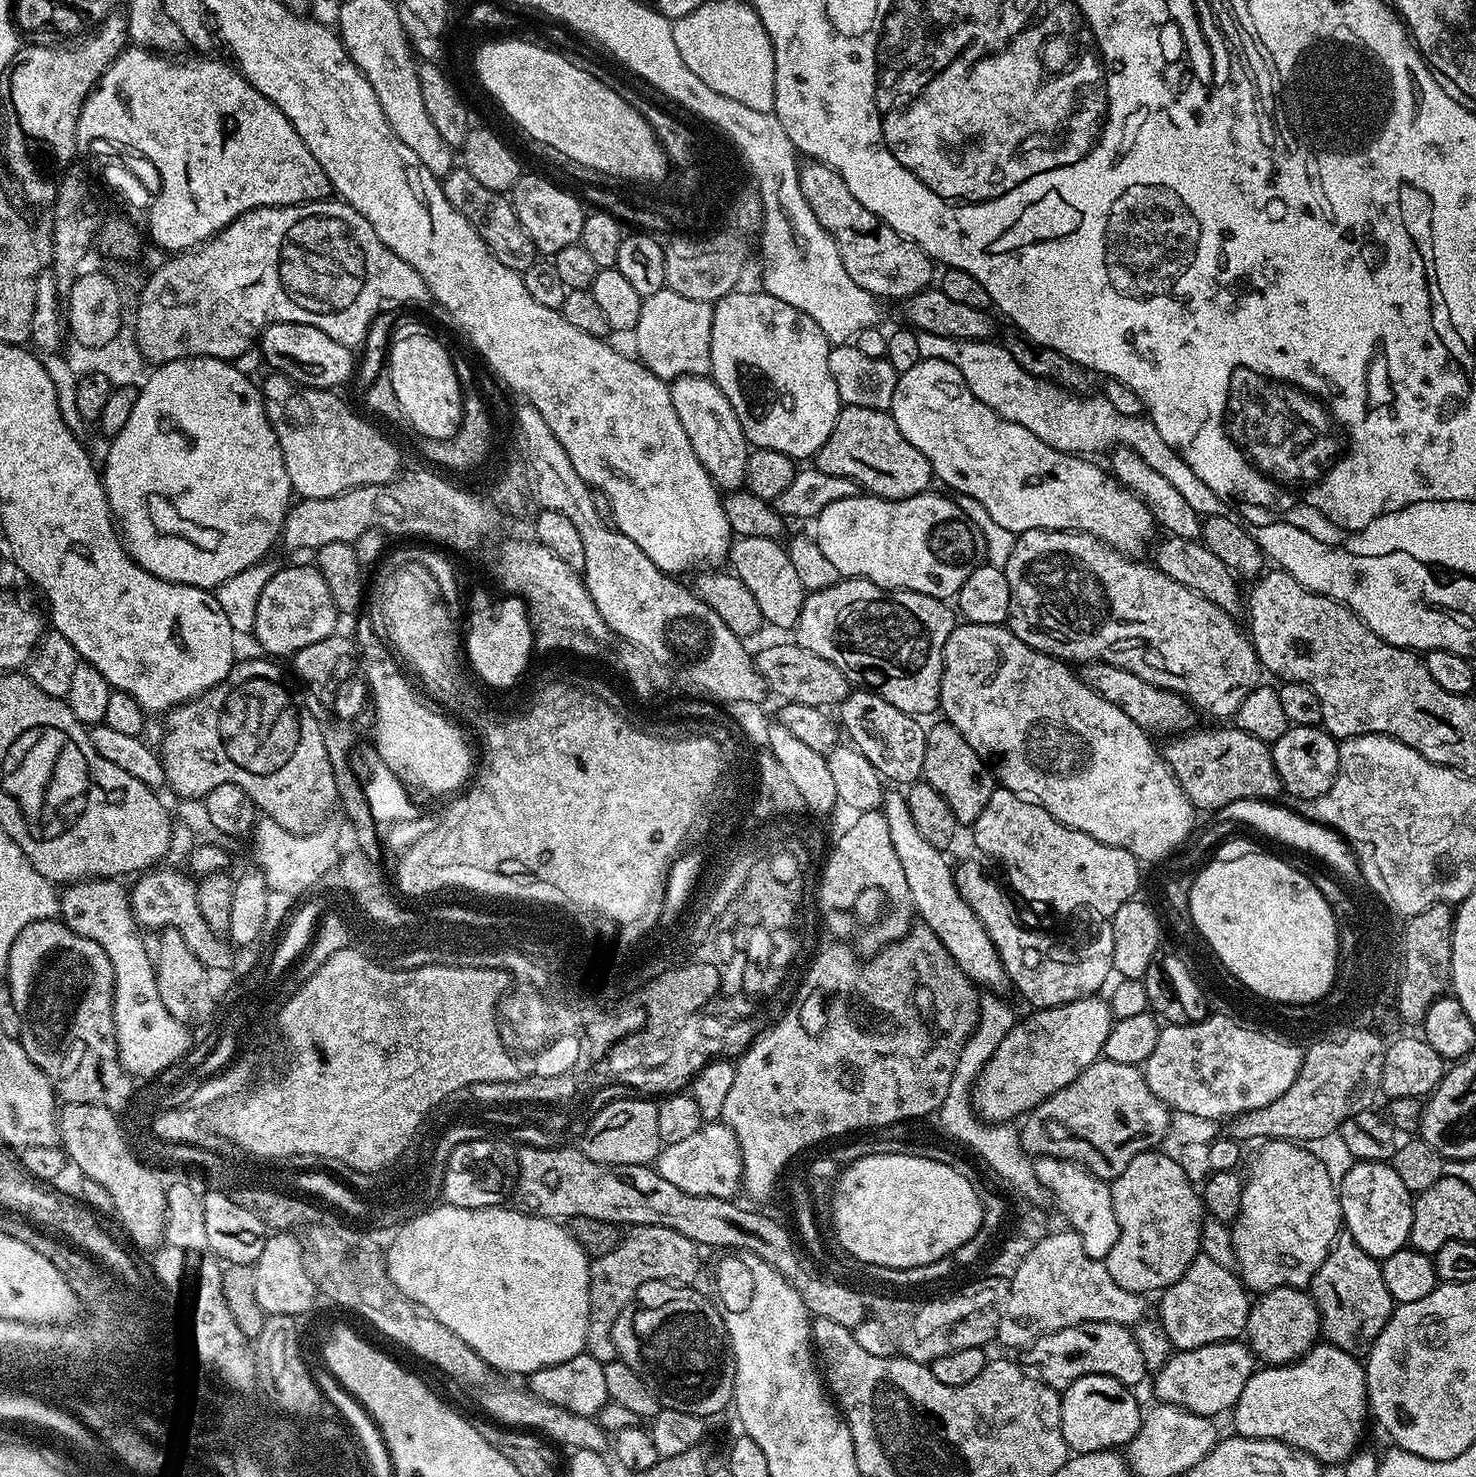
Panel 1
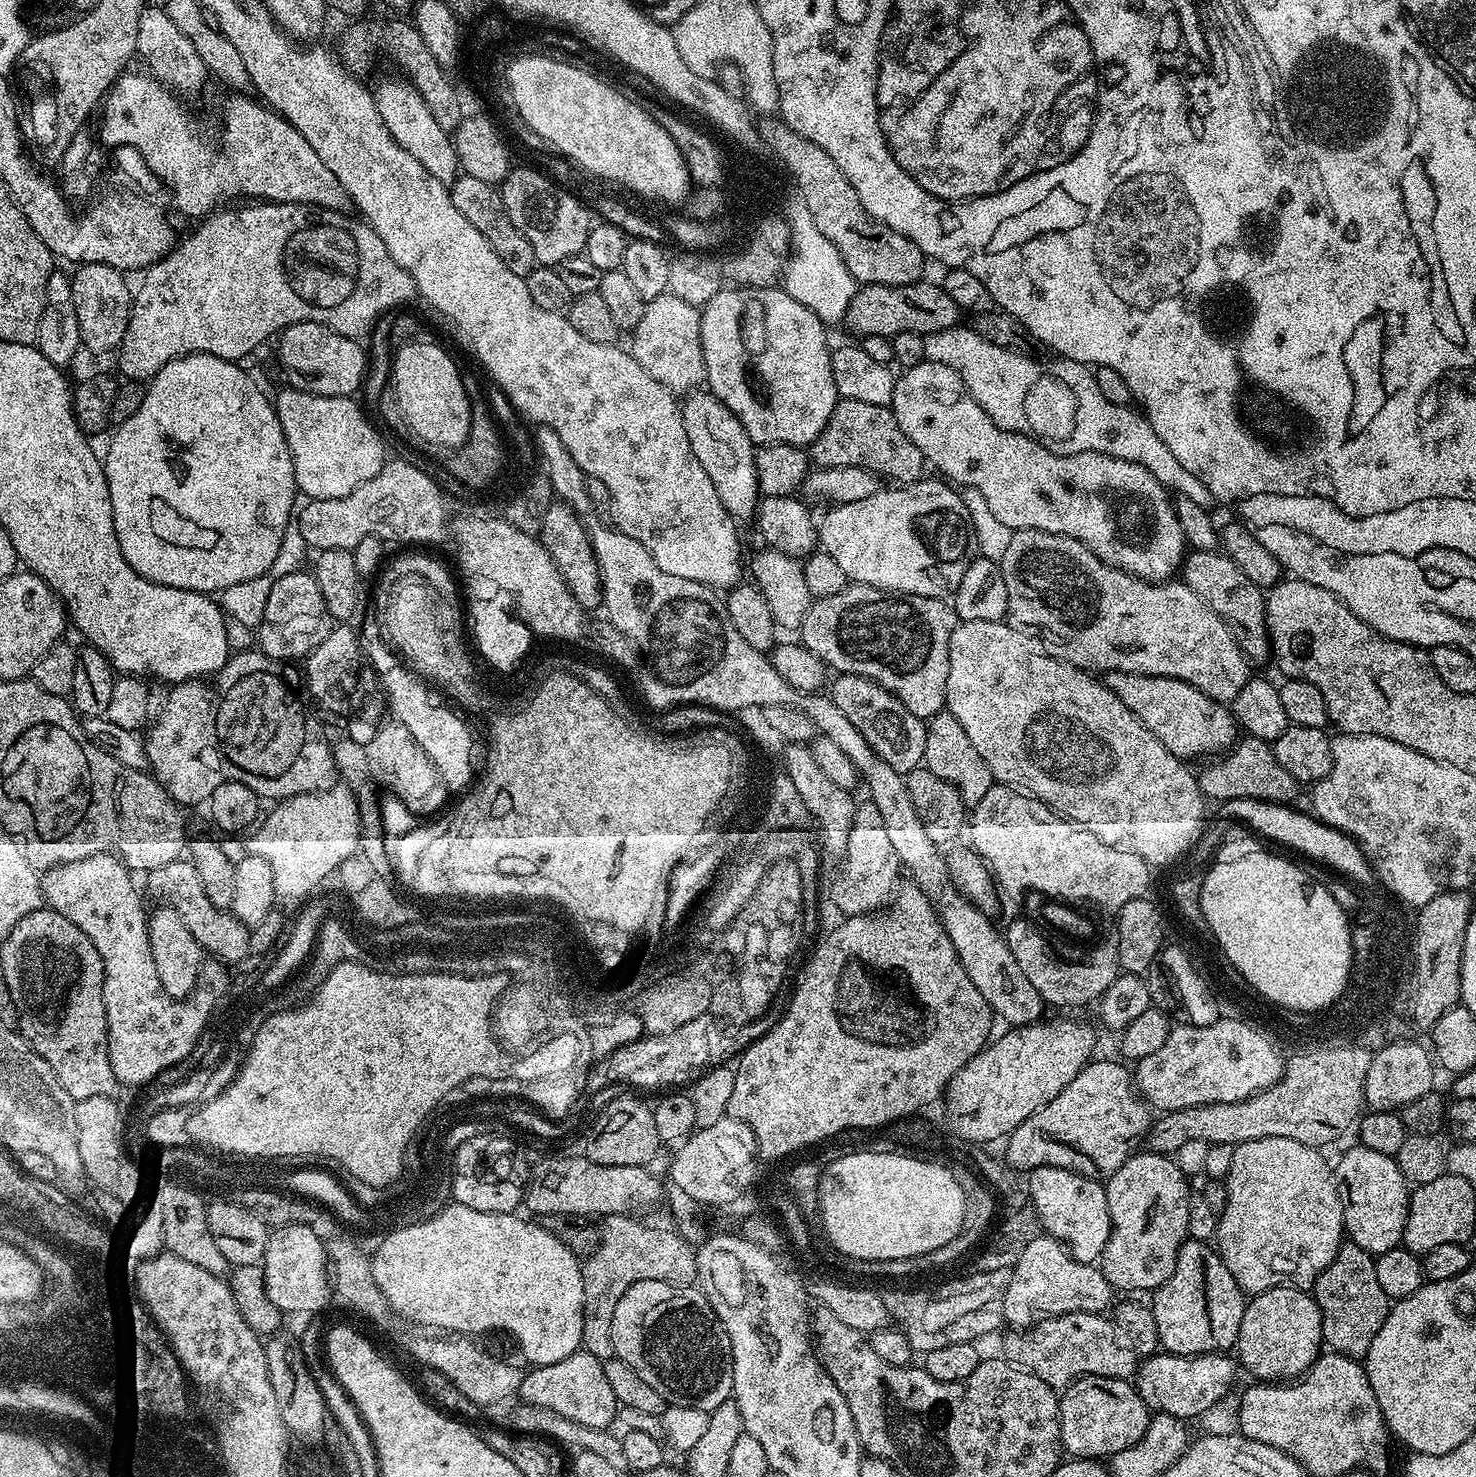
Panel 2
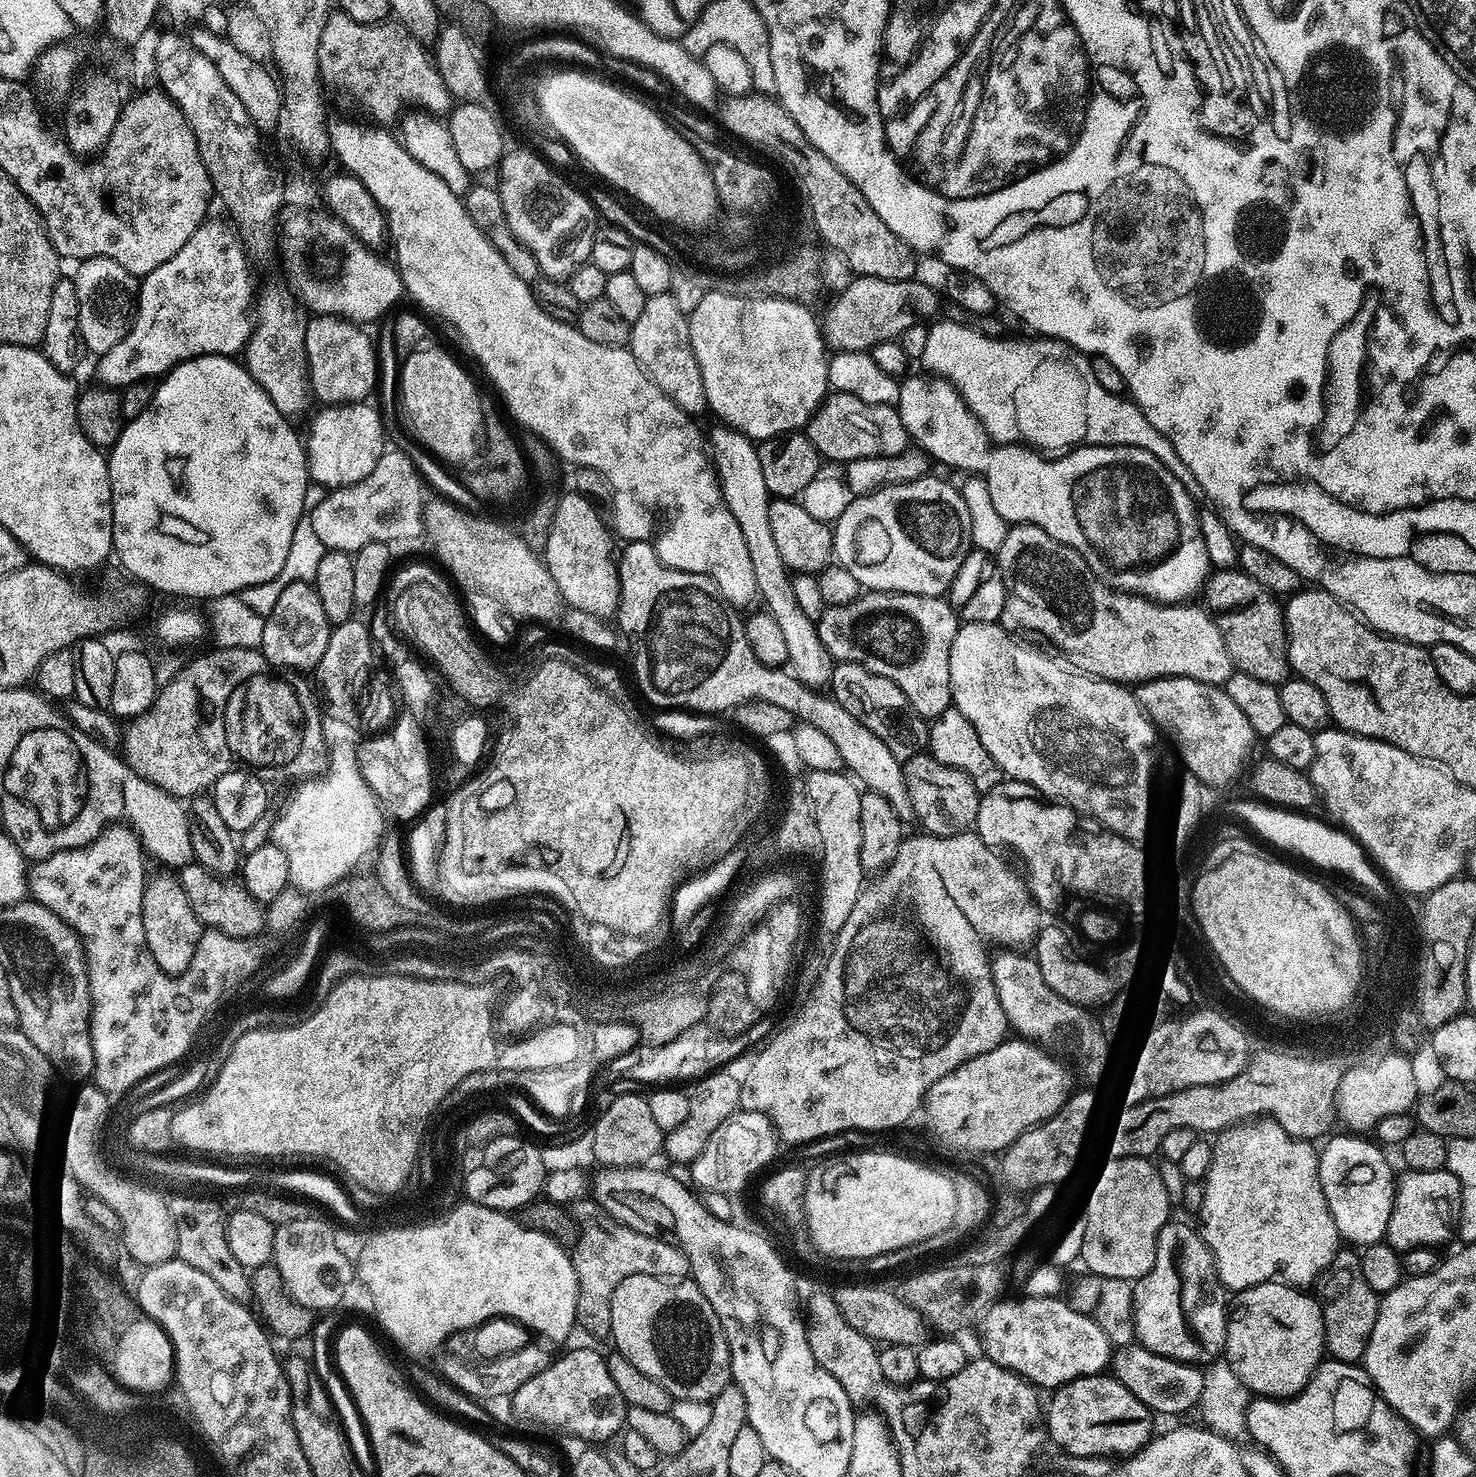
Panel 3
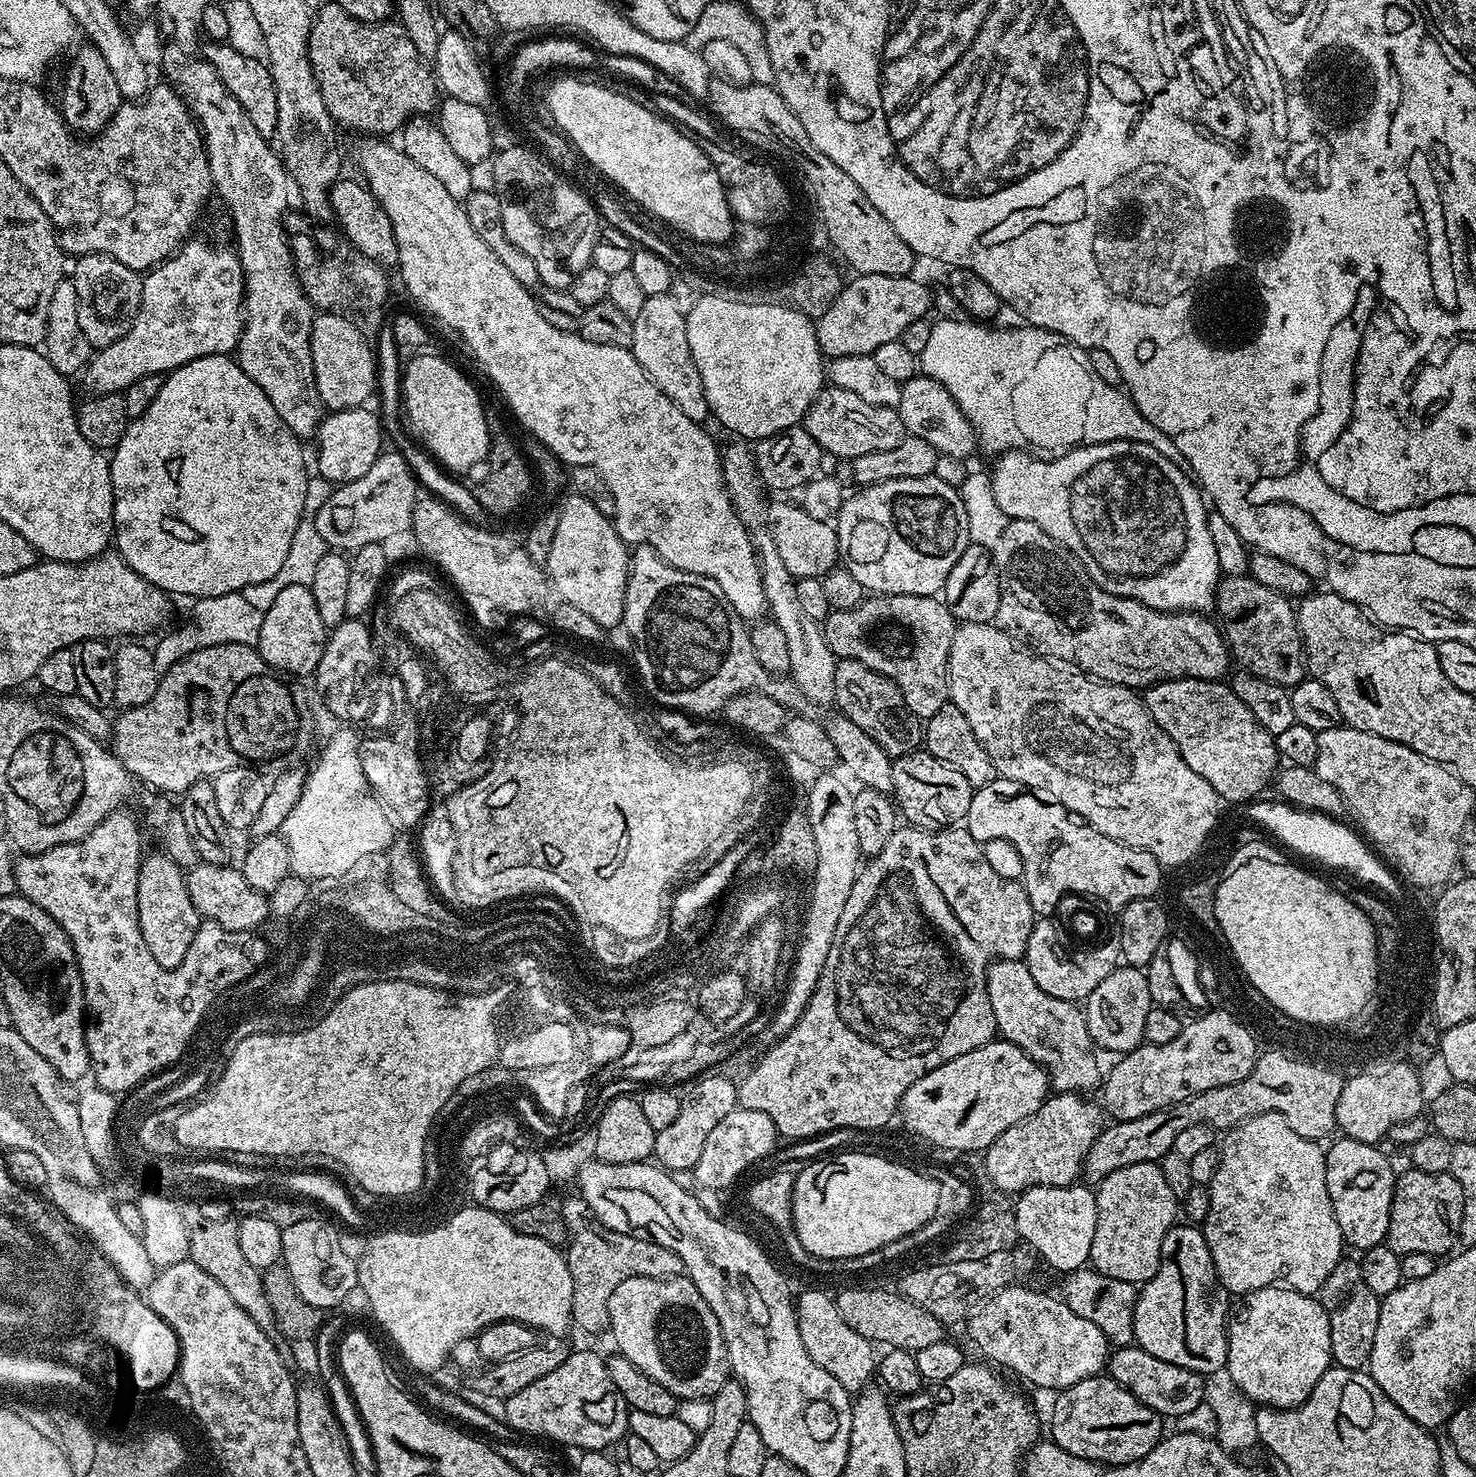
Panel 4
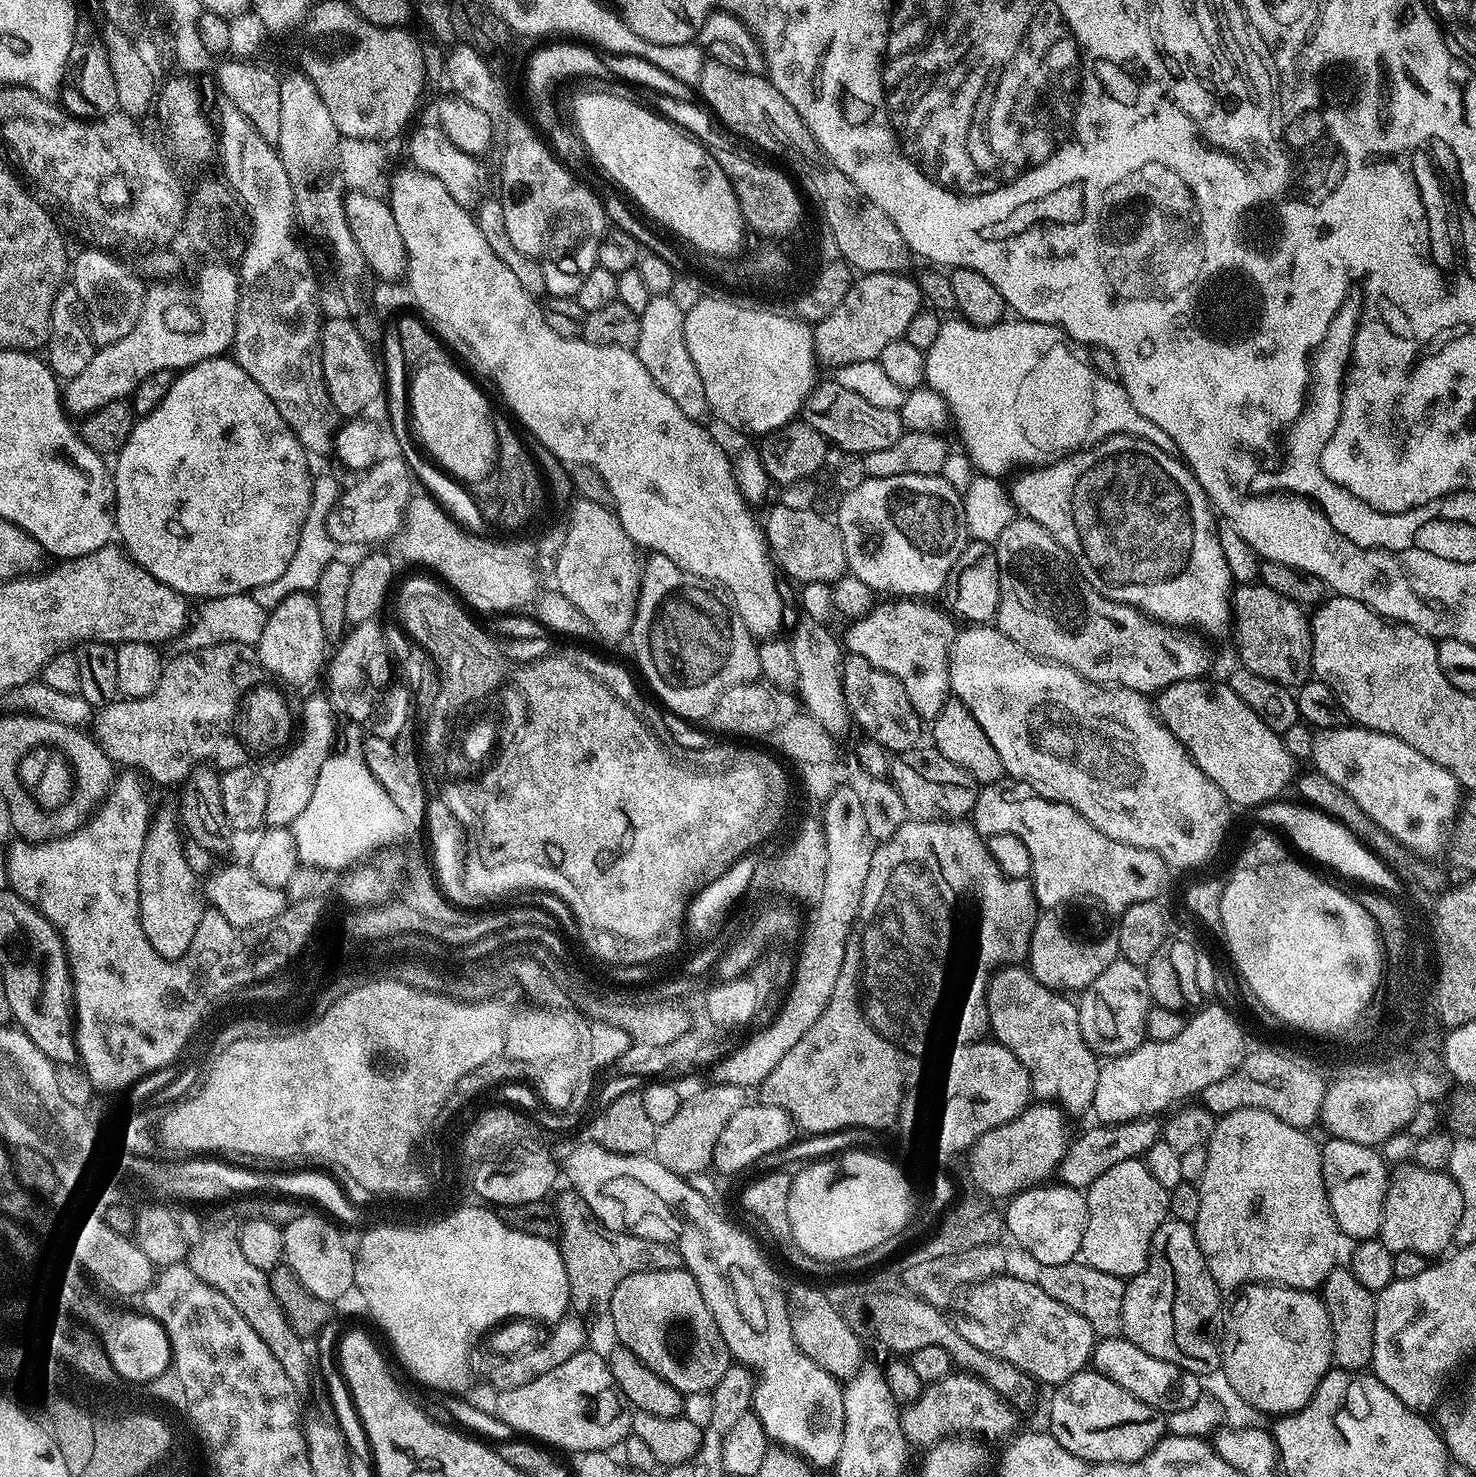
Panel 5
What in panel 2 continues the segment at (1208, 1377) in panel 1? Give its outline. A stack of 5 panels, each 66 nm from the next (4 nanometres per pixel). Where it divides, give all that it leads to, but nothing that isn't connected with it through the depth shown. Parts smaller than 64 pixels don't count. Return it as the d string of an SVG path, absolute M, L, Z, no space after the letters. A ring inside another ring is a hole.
M1207 1352L1201 1356L1174 1356L1157 1354L1139 1361L1134 1387L1144 1400L1144 1405L1153 1413L1175 1416L1183 1422L1200 1418L1204 1411L1229 1395L1228 1383L1232 1376L1228 1373L1227 1355Z

